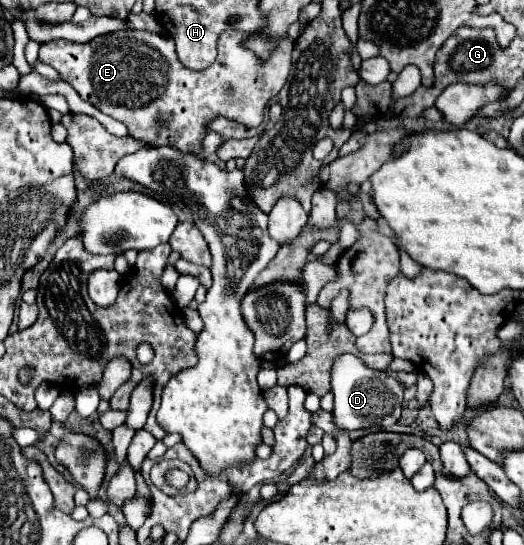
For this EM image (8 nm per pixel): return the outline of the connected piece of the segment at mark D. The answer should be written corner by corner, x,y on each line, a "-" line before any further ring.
343,353
335,359
331,369
331,393
335,397
333,403
333,423
339,431
357,431
373,425
391,427
401,417
403,403
403,385
387,373
379,373
377,369
367,367
357,355

